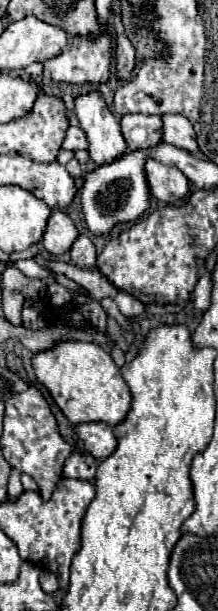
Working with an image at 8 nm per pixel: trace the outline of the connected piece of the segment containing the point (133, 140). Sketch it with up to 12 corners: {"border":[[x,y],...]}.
{"border":[[159,115],[121,117],[131,151],[155,147],[163,139]]}

